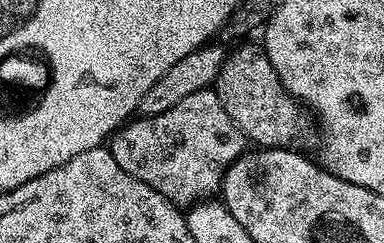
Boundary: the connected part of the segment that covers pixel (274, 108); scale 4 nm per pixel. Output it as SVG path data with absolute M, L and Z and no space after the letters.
M243 45L240 49L235 49L226 54L223 59L223 66L221 67L221 71L217 75L217 79L214 83L214 91L221 99L221 107L225 107L225 111L229 111L229 119L233 119L233 123L238 127L239 130L243 132L244 138L248 142L256 141L254 144L259 147L291 147L296 143L295 140L298 139L299 136L302 135L303 132L307 129L307 121L303 118L303 113L305 114L305 109L300 102L296 101L294 95L289 92L289 90L284 87L281 83L281 79L277 75L277 71L273 67L273 63L269 63L269 59L267 58L267 54L263 52L262 48L255 47L255 49L250 49L249 46Z

